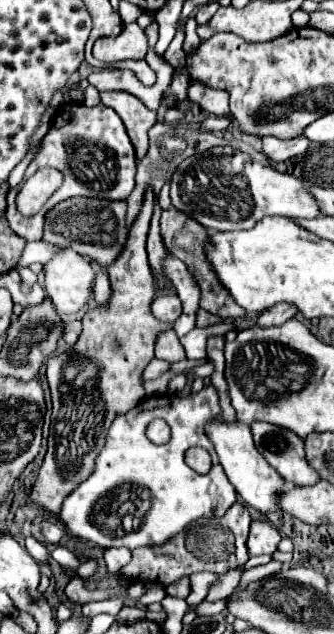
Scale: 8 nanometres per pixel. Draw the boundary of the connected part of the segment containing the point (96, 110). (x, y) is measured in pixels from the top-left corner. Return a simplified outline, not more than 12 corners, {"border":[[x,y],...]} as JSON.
{"border":[[65,105],[25,179],[65,175],[75,195],[125,201],[137,157],[119,115]]}

